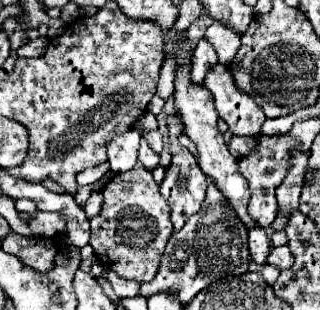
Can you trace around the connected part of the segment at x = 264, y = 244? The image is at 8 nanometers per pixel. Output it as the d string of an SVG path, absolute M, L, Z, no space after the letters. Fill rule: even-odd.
M255 226L253 230L249 230L249 252L251 252L251 260L255 264L267 264L267 256L271 252L271 242L267 238L267 232L261 226Z

